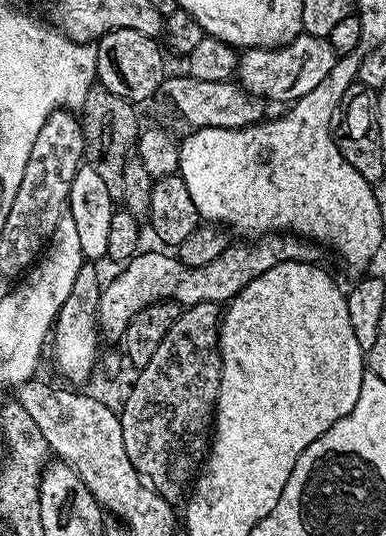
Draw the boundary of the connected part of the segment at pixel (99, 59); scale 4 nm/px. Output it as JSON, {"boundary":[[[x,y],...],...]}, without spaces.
{"boundary":[[[115,27],[95,40],[94,46],[96,49],[96,79],[99,86],[110,89],[110,93],[118,93],[118,97],[127,99],[133,105],[140,105],[143,99],[151,100],[155,96],[160,83],[166,77],[165,52],[156,39],[146,37],[146,33],[137,33],[135,29]]]}

